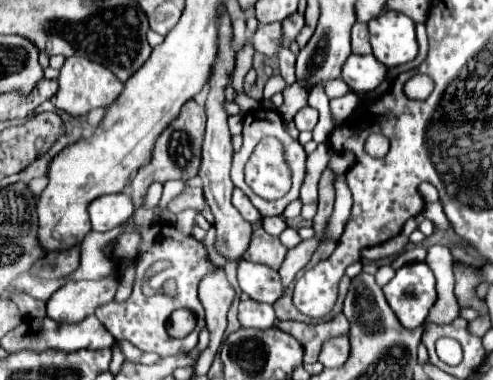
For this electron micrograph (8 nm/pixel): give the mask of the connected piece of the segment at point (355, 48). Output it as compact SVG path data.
M354 23L354 27L352 27L352 53L354 55L370 55L372 53L366 23Z

